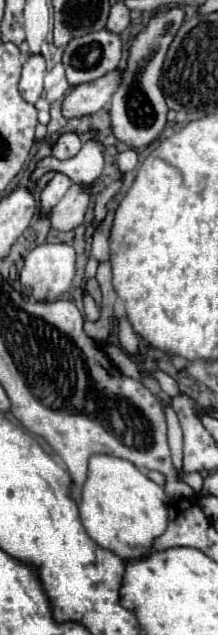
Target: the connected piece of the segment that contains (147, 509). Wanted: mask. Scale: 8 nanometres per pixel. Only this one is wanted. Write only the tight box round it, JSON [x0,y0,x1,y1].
[80,454,168,560]

